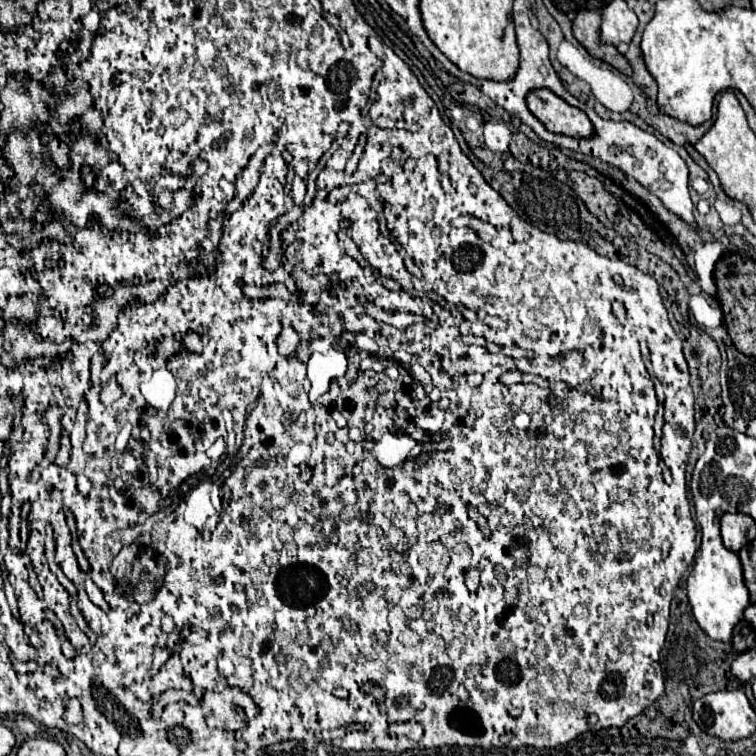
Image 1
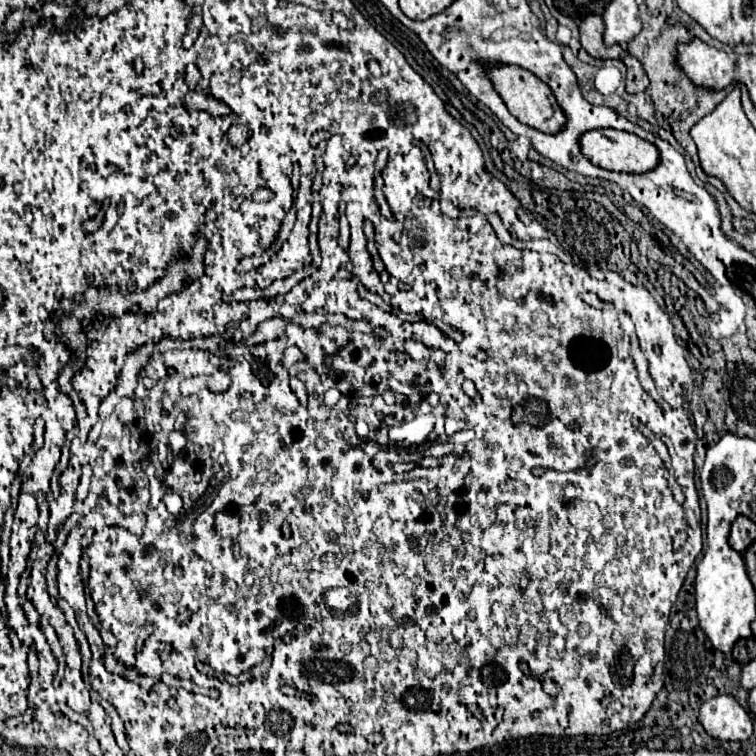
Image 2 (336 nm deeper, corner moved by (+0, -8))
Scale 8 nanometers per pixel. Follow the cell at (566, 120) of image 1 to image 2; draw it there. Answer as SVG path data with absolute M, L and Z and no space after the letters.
M600 128L600 130L588 130L578 140L582 154L596 166L604 170L616 170L616 172L630 172L640 174L646 170L652 170L658 164L658 150L648 140L642 140L636 134L614 130L614 128Z

